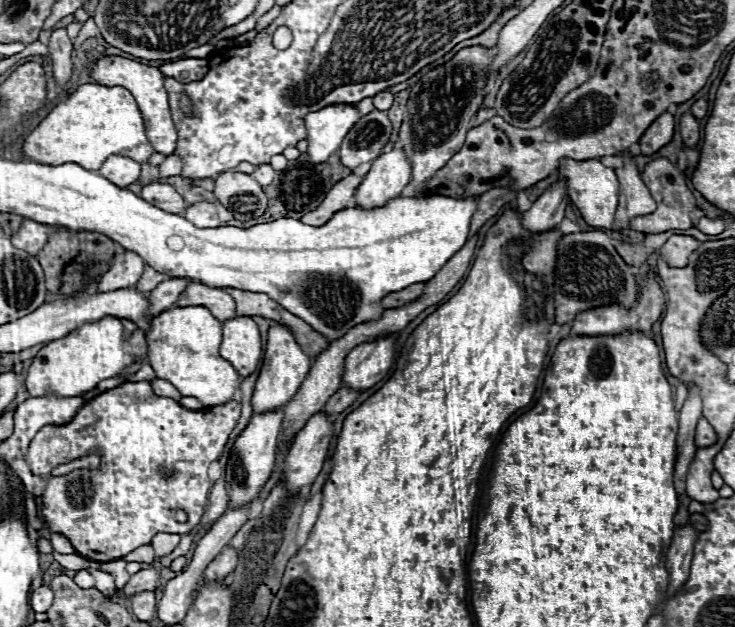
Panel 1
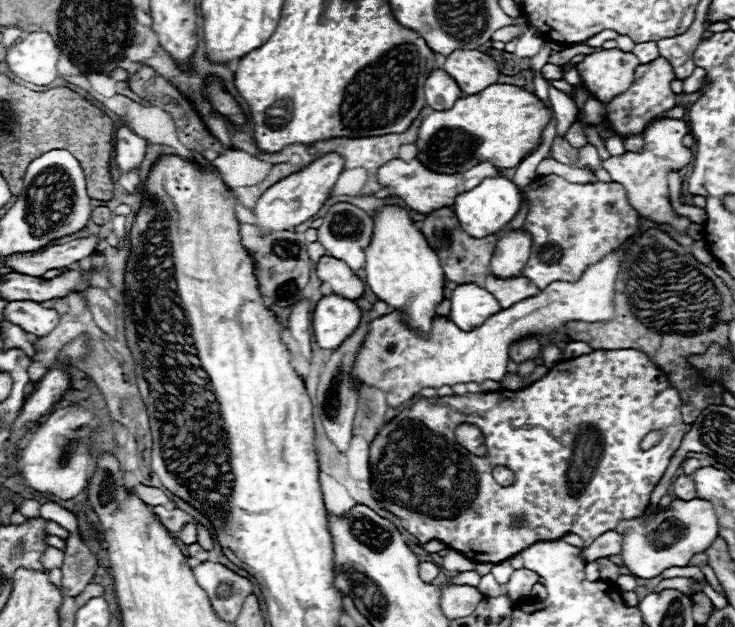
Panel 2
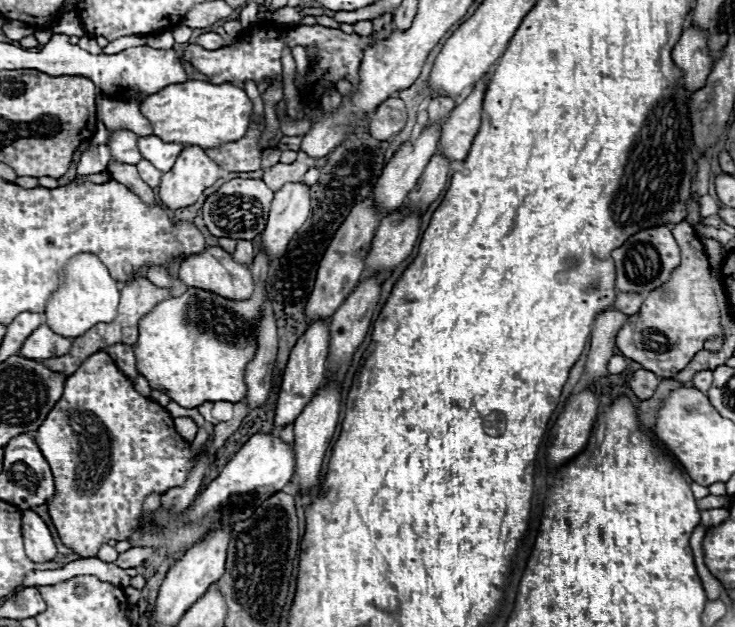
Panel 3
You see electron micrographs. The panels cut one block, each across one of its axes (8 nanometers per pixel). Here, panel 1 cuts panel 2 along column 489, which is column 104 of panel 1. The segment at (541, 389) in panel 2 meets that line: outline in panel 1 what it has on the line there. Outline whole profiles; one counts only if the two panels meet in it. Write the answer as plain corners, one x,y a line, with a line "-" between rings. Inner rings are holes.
124,382
118,388
112,388
90,400
80,412
96,412
96,422
78,432
72,422
64,426
44,426
30,442
26,454
26,462
32,472
46,474
56,464
64,464
64,460
74,460
88,452
102,450
98,470
80,468
66,476
54,476
48,480
46,492
40,500
42,516
52,534
58,532
66,536
76,552
88,560
112,562
136,550
138,546
150,544
158,532
186,534
200,522
210,492
208,466
220,458
222,448
240,418
238,402
228,402
204,410
188,410
172,398
156,396
150,382
-
176,510
184,510
188,514
188,522
180,524
174,518

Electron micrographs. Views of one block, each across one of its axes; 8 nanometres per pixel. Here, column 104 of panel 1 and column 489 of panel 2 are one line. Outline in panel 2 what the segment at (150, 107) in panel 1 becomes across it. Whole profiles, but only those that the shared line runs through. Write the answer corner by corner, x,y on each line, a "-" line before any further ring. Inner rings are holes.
456,50
446,58
444,70
458,82
466,96
496,84
500,76
498,64
478,50

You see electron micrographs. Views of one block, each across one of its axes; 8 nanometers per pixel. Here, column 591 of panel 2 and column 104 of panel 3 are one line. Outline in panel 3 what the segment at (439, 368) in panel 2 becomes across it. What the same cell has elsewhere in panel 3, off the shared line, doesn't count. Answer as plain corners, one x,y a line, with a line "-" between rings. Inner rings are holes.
78,254
64,268
64,286
52,294
46,306
46,324
60,336
78,338
98,322
112,322
116,318
120,288
106,270
106,266
90,254

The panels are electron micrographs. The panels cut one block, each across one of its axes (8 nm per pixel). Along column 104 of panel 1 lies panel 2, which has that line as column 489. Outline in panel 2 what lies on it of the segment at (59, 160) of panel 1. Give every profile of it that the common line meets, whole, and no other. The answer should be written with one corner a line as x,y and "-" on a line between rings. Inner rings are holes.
492,84
478,94
456,100
450,110
434,110
418,130
418,160
434,172
466,172
482,160
490,160
500,168
518,166
528,154
540,146
546,124
554,118
536,94
510,84

